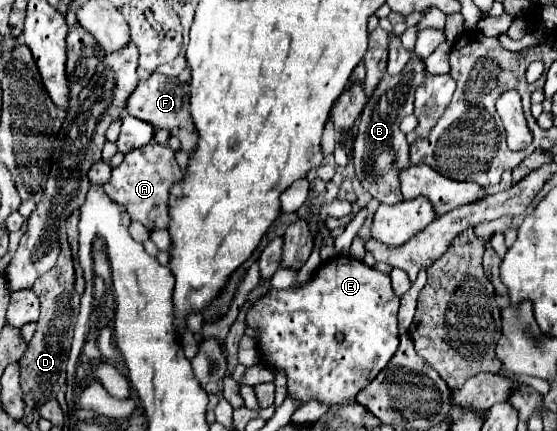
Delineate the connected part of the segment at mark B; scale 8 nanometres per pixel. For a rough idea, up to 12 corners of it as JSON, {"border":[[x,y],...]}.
{"border":[[420,58],[384,74],[358,120],[352,164],[382,204],[404,200],[400,120],[414,112]]}

